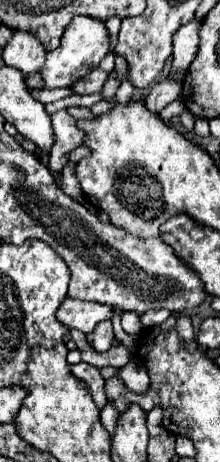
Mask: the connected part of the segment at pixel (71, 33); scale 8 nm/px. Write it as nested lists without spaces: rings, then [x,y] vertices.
[[[76,16],[72,24],[68,24],[60,46],[46,54],[46,64],[42,68],[42,78],[46,82],[46,88],[60,88],[60,86],[72,86],[76,80],[84,78],[92,70],[98,68],[100,60],[110,52],[110,32],[106,28],[106,22],[88,18],[88,16]]]

